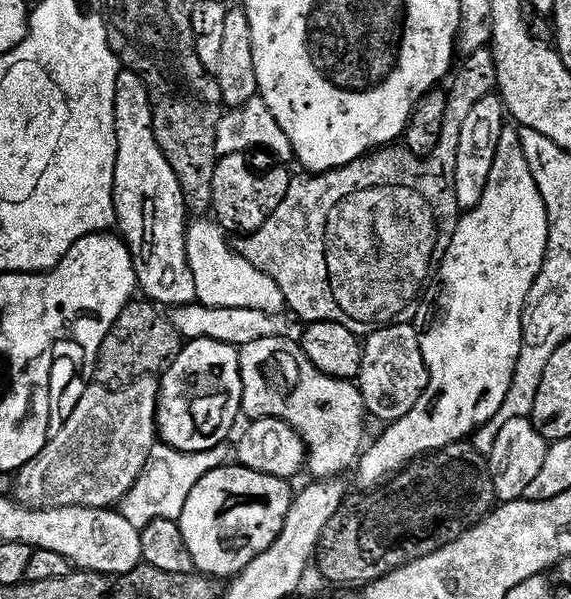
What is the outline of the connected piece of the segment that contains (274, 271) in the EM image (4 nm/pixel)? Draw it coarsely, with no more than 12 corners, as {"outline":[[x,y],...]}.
{"outline":[[468,55],[428,157],[310,173],[235,249],[302,323],[368,336],[430,281],[459,221]]}

